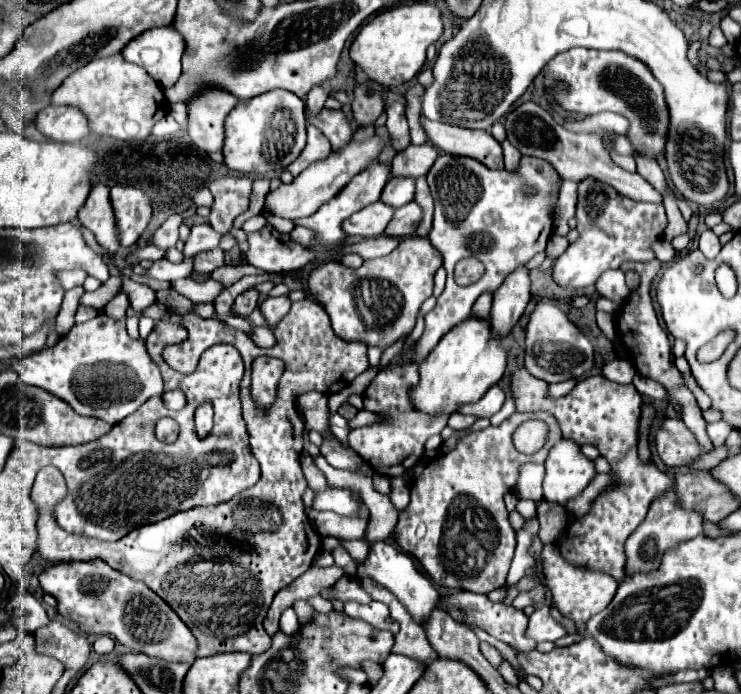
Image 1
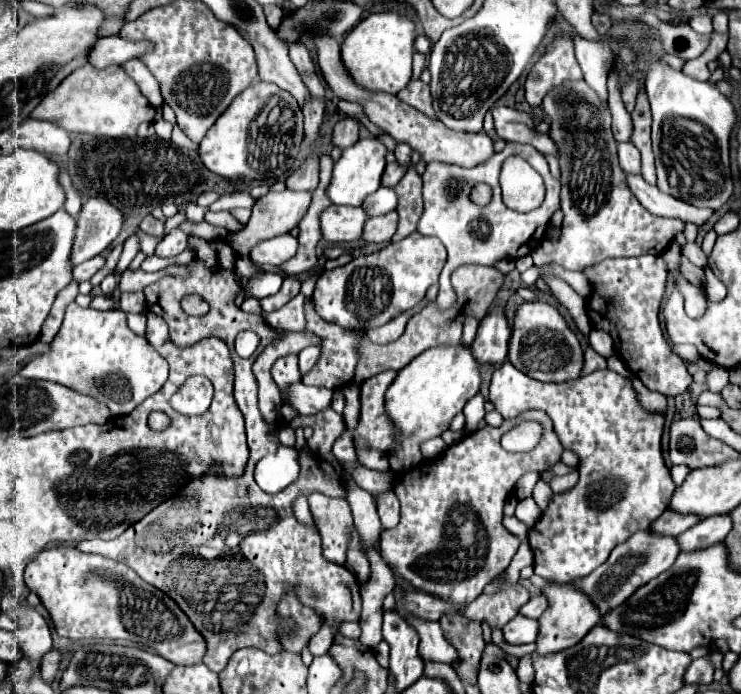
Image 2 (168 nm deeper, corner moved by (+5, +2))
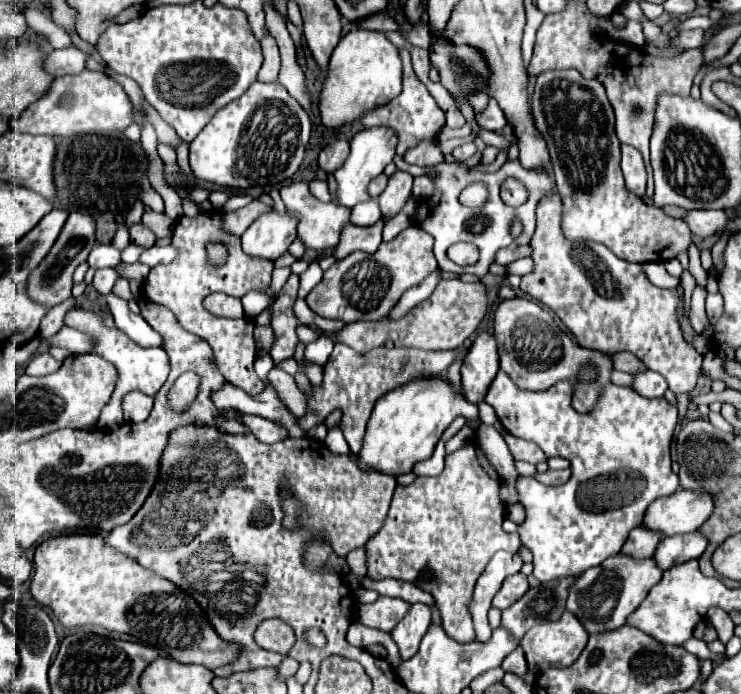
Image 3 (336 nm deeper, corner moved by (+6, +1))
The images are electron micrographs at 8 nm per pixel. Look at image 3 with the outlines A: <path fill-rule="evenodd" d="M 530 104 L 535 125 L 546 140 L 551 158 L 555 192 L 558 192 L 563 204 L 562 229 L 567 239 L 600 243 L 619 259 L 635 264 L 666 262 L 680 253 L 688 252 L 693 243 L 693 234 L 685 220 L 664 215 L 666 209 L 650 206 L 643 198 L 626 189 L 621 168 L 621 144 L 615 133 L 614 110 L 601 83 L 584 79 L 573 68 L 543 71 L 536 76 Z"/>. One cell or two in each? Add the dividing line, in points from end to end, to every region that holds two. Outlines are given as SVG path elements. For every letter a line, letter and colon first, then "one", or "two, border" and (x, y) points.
A: one

